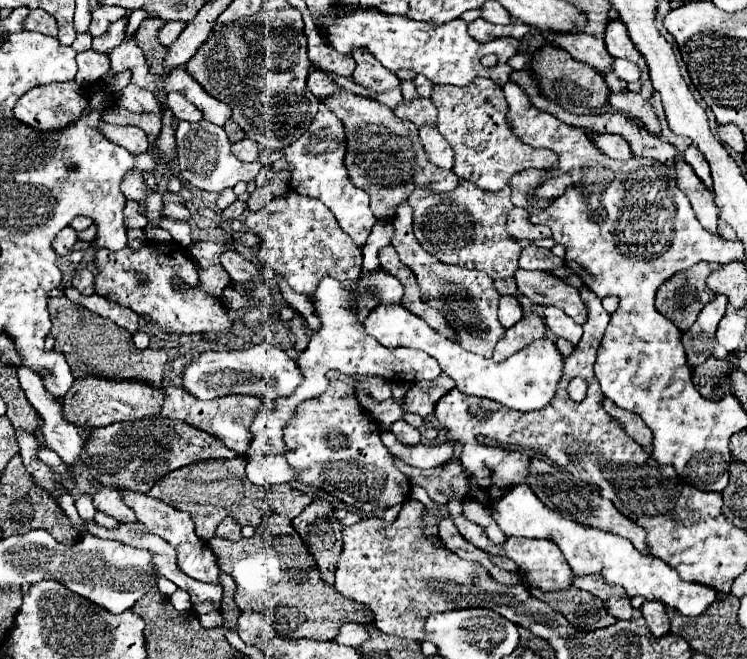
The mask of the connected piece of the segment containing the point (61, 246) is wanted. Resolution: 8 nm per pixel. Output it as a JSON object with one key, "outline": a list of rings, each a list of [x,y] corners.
{"outline":[[[66,226],[60,234],[58,234],[58,238],[54,240],[56,244],[56,252],[60,254],[60,256],[64,256],[64,254],[68,254],[68,252],[72,252],[72,248],[74,248],[74,244],[78,242],[78,232],[72,228],[72,226]]]}

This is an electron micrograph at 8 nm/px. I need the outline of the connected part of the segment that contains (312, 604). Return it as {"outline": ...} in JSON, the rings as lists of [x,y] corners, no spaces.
{"outline":[[[274,514],[264,518],[252,538],[232,542],[214,536],[208,544],[214,550],[222,572],[228,572],[236,582],[234,600],[238,608],[264,614],[282,638],[334,640],[340,626],[346,622],[372,622],[368,606],[342,598],[334,586],[328,586],[320,578],[316,560],[308,554],[308,548],[292,528],[288,516]]]}

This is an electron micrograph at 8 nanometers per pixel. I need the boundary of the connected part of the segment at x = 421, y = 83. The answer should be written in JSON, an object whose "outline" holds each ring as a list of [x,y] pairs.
{"outline":[[[416,76],[414,78],[414,84],[416,84],[416,90],[418,90],[418,94],[420,96],[424,96],[424,98],[430,98],[432,96],[432,90],[434,90],[434,82],[430,82],[428,78],[424,78],[424,76]]]}

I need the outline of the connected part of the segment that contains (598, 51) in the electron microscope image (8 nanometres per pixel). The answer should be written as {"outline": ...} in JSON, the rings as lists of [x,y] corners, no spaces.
{"outline":[[[542,32],[546,34],[548,40],[556,40],[560,48],[564,48],[572,58],[592,66],[598,72],[612,72],[612,62],[614,58],[608,54],[604,40],[598,40],[590,34],[576,32],[576,34],[552,34],[552,32]]]}

